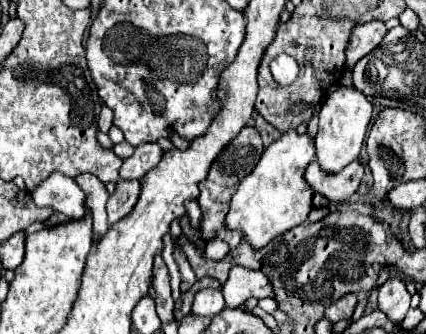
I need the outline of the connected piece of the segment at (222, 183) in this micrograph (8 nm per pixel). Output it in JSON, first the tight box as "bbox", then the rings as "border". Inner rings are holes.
{"bbox":[199,127,265,247],"border":[[[245,127],[243,131],[239,131],[239,135],[235,139],[231,139],[231,143],[227,143],[227,147],[223,147],[223,151],[215,157],[215,163],[211,163],[207,179],[203,183],[199,183],[199,189],[201,189],[199,205],[201,205],[201,211],[203,211],[199,233],[201,233],[203,241],[223,239],[229,247],[237,247],[241,243],[243,235],[239,235],[239,231],[231,231],[225,225],[225,217],[227,217],[227,211],[229,211],[229,201],[231,201],[233,193],[237,191],[239,181],[245,175],[249,175],[251,169],[259,163],[263,149],[265,147],[261,143],[261,137],[257,133],[257,129],[255,127]]]}

